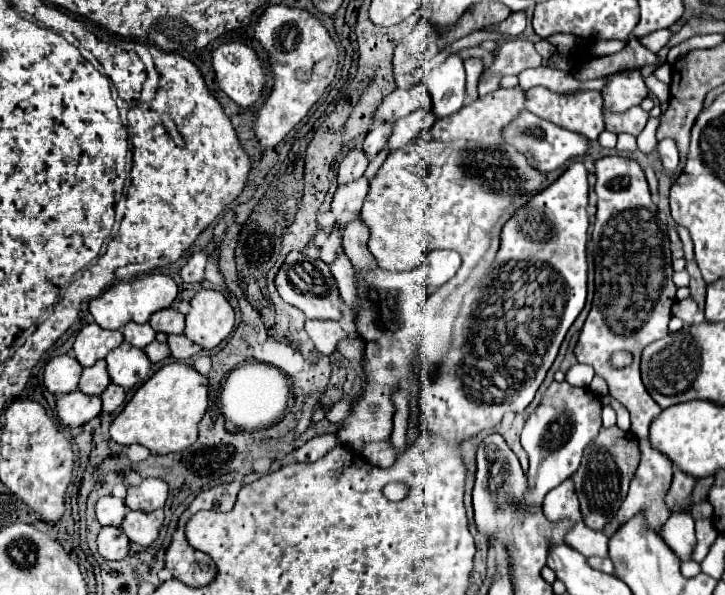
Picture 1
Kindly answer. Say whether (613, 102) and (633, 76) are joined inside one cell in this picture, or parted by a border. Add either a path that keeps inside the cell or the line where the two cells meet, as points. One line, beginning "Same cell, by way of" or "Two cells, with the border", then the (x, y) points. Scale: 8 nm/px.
Same cell, by way of (625, 91)

